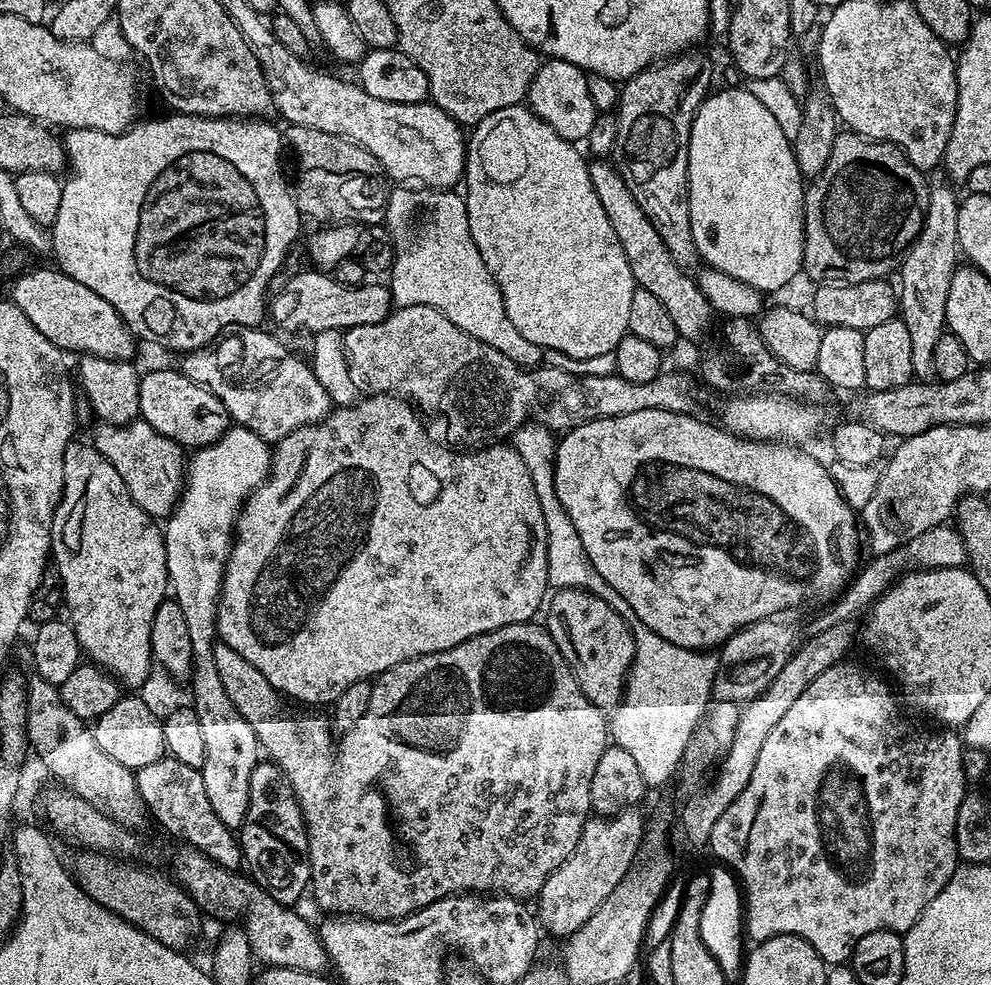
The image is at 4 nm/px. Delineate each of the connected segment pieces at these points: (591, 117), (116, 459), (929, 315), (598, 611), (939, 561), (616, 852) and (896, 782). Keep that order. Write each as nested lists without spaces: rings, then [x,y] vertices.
[[[545,59],[529,87],[526,97],[527,107],[531,108],[537,116],[541,116],[562,138],[573,142],[587,141],[598,115],[594,98],[590,98],[588,78],[589,73],[583,72],[581,68],[570,62]]]
[[[139,418],[128,424],[99,423],[96,427],[98,428],[92,438],[93,447],[121,475],[134,502],[150,517],[170,516],[180,499],[186,471],[186,456],[181,446]]]
[[[934,180],[931,183],[923,228],[904,254],[898,268],[898,277],[900,276],[898,312],[910,333],[913,377],[920,382],[930,382],[937,377],[934,370],[934,349],[938,339],[946,332],[946,301],[949,297],[950,282],[960,260],[958,244],[960,198],[959,195],[956,196],[952,188],[954,186],[949,181],[946,182]]]
[[[562,588],[551,593],[546,604],[546,627],[562,658],[566,658],[572,677],[578,682],[582,694],[605,710],[620,707],[624,698],[624,685],[634,662],[632,625],[628,624],[602,598],[581,588]]]
[[[939,524],[934,530],[926,530],[926,534],[918,534],[918,538],[910,538],[894,550],[881,556],[873,555],[871,559],[868,565],[865,563],[859,569],[850,584],[850,592],[867,602],[874,602],[896,580],[909,572],[926,568],[963,568],[966,564],[964,542],[955,527],[948,524]]]
[[[628,808],[616,816],[597,815],[588,819],[582,838],[578,838],[578,846],[574,846],[574,854],[570,854],[542,886],[538,897],[538,920],[543,931],[553,932],[561,938],[577,932],[602,902],[614,894],[614,886],[618,886],[632,869],[642,851],[645,831],[646,819],[636,808]]]
[[[841,662],[835,664],[830,670],[826,670],[822,674],[818,674],[818,678],[814,678],[814,682],[810,682],[810,686],[806,686],[806,690],[798,699],[795,700],[794,706],[790,706],[790,711],[778,721],[778,726],[774,726],[774,730],[770,730],[770,735],[766,737],[766,743],[762,746],[762,750],[758,754],[758,763],[754,766],[754,774],[750,774],[750,782],[746,782],[746,790],[742,790],[742,794],[738,794],[738,798],[734,798],[734,802],[730,802],[730,806],[726,806],[726,810],[722,814],[722,818],[718,818],[718,822],[714,822],[712,827],[712,839],[710,841],[710,849],[717,856],[717,861],[723,862],[738,877],[739,883],[742,885],[743,895],[746,897],[746,936],[752,942],[761,940],[769,940],[775,936],[797,936],[806,942],[810,942],[810,946],[814,946],[814,950],[829,966],[844,966],[851,961],[854,946],[858,946],[858,942],[862,938],[866,938],[866,934],[874,934],[874,930],[890,929],[891,932],[906,933],[910,930],[910,926],[914,926],[914,922],[920,920],[922,910],[926,910],[930,906],[930,902],[934,902],[934,898],[938,898],[938,894],[942,890],[942,886],[946,886],[946,882],[950,882],[950,878],[956,872],[958,867],[958,855],[956,848],[956,819],[958,818],[959,807],[966,795],[966,781],[964,779],[964,767],[962,766],[962,758],[964,757],[965,746],[961,737],[952,730],[940,730],[944,732],[911,732],[904,725],[904,720],[900,717],[900,708],[896,705],[896,696],[892,693],[893,685],[883,680],[880,676],[875,676],[872,672],[867,672],[864,668],[859,668],[856,664],[848,664],[849,662]]]

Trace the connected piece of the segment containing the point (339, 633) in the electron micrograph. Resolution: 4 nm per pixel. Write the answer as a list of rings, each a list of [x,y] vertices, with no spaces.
[[[368,394],[368,395],[365,395],[365,396],[364,396],[364,397],[363,397],[363,398],[360,398],[360,399],[357,399],[357,401],[356,401],[356,403],[355,403],[355,404],[352,404],[352,405],[351,405],[351,406],[350,406],[350,407],[348,407],[348,408],[341,408],[341,407],[339,407],[339,406],[336,406],[336,407],[333,407],[333,409],[332,409],[332,411],[331,411],[331,412],[329,412],[329,413],[328,413],[328,415],[327,415],[327,416],[325,416],[325,417],[324,417],[324,419],[323,419],[323,420],[321,420],[321,421],[320,421],[320,423],[319,423],[319,424],[311,424],[311,425],[310,425],[310,426],[306,426],[306,427],[305,427],[305,428],[299,428],[299,429],[298,429],[298,430],[294,430],[294,431],[293,431],[293,432],[292,432],[292,433],[290,433],[290,435],[288,435],[288,436],[287,436],[287,437],[286,437],[286,438],[282,438],[282,439],[281,439],[281,440],[278,440],[278,441],[275,441],[275,444],[274,444],[274,447],[273,447],[273,448],[272,448],[272,470],[271,470],[271,472],[269,472],[269,474],[268,474],[268,477],[266,477],[266,478],[265,478],[265,479],[264,479],[264,481],[263,481],[263,482],[262,482],[262,483],[260,483],[260,485],[258,485],[258,487],[256,487],[256,488],[255,488],[255,490],[253,490],[253,492],[252,492],[252,493],[251,493],[251,494],[250,494],[250,495],[249,495],[249,496],[248,496],[248,498],[247,498],[247,500],[245,500],[245,501],[244,501],[244,507],[243,507],[243,508],[241,508],[241,509],[240,509],[240,515],[239,515],[239,516],[237,516],[237,517],[236,517],[236,530],[235,530],[235,533],[234,533],[234,539],[233,539],[233,541],[232,541],[232,551],[231,551],[231,552],[229,552],[229,553],[228,553],[228,566],[227,566],[227,568],[225,568],[225,570],[224,570],[224,585],[222,585],[222,587],[221,587],[221,588],[220,588],[220,602],[219,602],[219,604],[217,604],[217,606],[216,606],[216,630],[217,630],[217,633],[218,633],[218,636],[219,636],[219,639],[220,639],[220,640],[221,640],[221,641],[223,641],[223,643],[225,643],[225,644],[229,644],[229,645],[230,645],[230,647],[232,647],[232,648],[233,648],[233,649],[234,649],[234,650],[238,650],[238,654],[242,654],[242,658],[246,658],[246,662],[250,662],[250,666],[254,666],[254,670],[258,670],[258,671],[259,671],[259,672],[260,672],[260,673],[261,673],[261,674],[262,674],[262,678],[266,678],[266,682],[270,682],[270,686],[271,686],[271,687],[272,687],[272,688],[274,688],[274,689],[276,689],[276,691],[277,691],[277,692],[279,692],[279,693],[281,693],[281,694],[283,694],[283,695],[284,695],[284,696],[285,696],[285,697],[288,697],[288,696],[293,696],[293,698],[294,698],[294,699],[296,699],[296,700],[301,700],[301,702],[302,702],[302,703],[304,703],[304,704],[324,704],[324,706],[330,706],[330,705],[331,705],[331,704],[332,704],[332,703],[333,703],[333,702],[334,702],[334,701],[336,701],[336,699],[338,699],[338,697],[339,697],[339,695],[341,695],[341,694],[342,694],[342,690],[346,690],[346,686],[352,686],[352,685],[353,685],[353,684],[354,684],[354,682],[358,682],[358,681],[359,681],[359,680],[368,680],[368,679],[369,679],[369,678],[375,678],[375,677],[378,677],[378,676],[380,676],[380,675],[382,675],[382,673],[383,673],[383,672],[385,672],[385,671],[386,671],[386,670],[390,670],[390,669],[391,669],[391,668],[393,668],[393,667],[394,667],[394,666],[398,666],[398,665],[399,665],[399,664],[401,664],[401,663],[402,663],[402,662],[406,662],[406,661],[407,661],[407,660],[413,660],[413,659],[414,659],[414,658],[418,658],[418,657],[419,657],[419,656],[425,656],[425,655],[426,655],[426,654],[434,654],[434,653],[435,653],[435,652],[441,652],[441,651],[442,651],[442,650],[450,650],[450,649],[451,649],[451,648],[453,648],[453,647],[454,647],[454,646],[458,646],[458,645],[459,645],[459,644],[461,644],[461,643],[462,643],[462,642],[466,642],[466,641],[467,641],[467,640],[469,640],[469,639],[470,639],[470,638],[474,638],[474,637],[475,637],[475,636],[477,636],[477,635],[478,635],[478,634],[486,634],[486,633],[487,633],[487,632],[493,632],[493,631],[494,631],[494,630],[498,630],[498,629],[499,629],[499,628],[501,628],[501,627],[502,627],[502,626],[510,626],[510,625],[511,625],[511,624],[526,624],[526,623],[529,623],[529,622],[532,622],[532,621],[535,621],[535,620],[536,620],[536,619],[537,619],[537,617],[536,617],[536,611],[538,611],[538,610],[539,610],[539,608],[540,608],[540,611],[541,611],[541,609],[543,609],[543,608],[544,608],[544,607],[545,607],[545,604],[546,604],[546,597],[547,597],[547,596],[548,596],[548,595],[549,595],[549,592],[550,592],[550,585],[549,585],[549,580],[548,580],[548,532],[547,532],[547,526],[546,526],[546,522],[545,522],[545,521],[544,521],[544,520],[543,520],[543,510],[542,510],[542,506],[541,506],[541,505],[540,505],[540,504],[539,504],[539,498],[538,498],[538,494],[537,494],[537,493],[536,493],[536,490],[535,490],[535,482],[534,482],[534,478],[533,478],[533,477],[532,477],[532,476],[531,476],[531,472],[530,472],[530,470],[528,470],[528,469],[527,469],[527,466],[526,466],[526,463],[525,463],[525,462],[523,462],[523,460],[522,460],[522,458],[521,458],[521,457],[520,457],[520,456],[519,456],[519,455],[518,455],[518,454],[517,454],[517,453],[516,453],[516,451],[515,451],[515,449],[514,449],[514,448],[513,448],[513,446],[512,446],[512,444],[511,444],[511,443],[508,443],[508,442],[493,442],[493,443],[491,443],[491,444],[489,444],[489,445],[487,445],[487,446],[480,446],[480,447],[477,447],[477,448],[476,448],[476,449],[475,449],[475,450],[460,450],[460,451],[457,451],[457,452],[460,452],[460,453],[458,453],[458,454],[457,454],[457,456],[452,456],[452,452],[451,452],[451,450],[452,450],[452,451],[453,451],[453,449],[452,449],[452,448],[451,448],[451,447],[448,447],[448,448],[449,448],[449,449],[448,449],[448,448],[443,448],[443,446],[442,446],[442,445],[440,445],[440,444],[439,444],[439,442],[438,442],[438,441],[436,441],[436,440],[431,440],[431,438],[430,438],[430,437],[428,437],[428,432],[427,432],[427,430],[426,430],[426,429],[424,429],[424,428],[423,428],[423,426],[422,426],[422,425],[420,425],[420,420],[419,420],[419,418],[420,418],[420,419],[421,419],[421,417],[420,417],[420,416],[419,416],[419,415],[418,415],[418,412],[417,412],[417,409],[416,409],[416,408],[415,408],[415,407],[413,407],[413,405],[412,405],[412,404],[411,404],[411,403],[409,403],[409,401],[406,401],[406,400],[401,400],[401,399],[400,399],[400,397],[399,397],[399,396],[390,396],[390,395],[387,395],[387,394]]]

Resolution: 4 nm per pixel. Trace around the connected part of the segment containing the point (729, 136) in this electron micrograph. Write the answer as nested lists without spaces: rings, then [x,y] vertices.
[[[747,87],[724,88],[721,92],[713,91],[702,101],[693,120],[689,140],[688,194],[690,206],[690,226],[693,230],[693,242],[699,252],[699,259],[709,268],[722,270],[722,274],[730,274],[730,278],[738,278],[738,282],[746,282],[746,286],[754,286],[760,292],[771,294],[784,288],[797,275],[801,275],[804,266],[804,194],[806,181],[798,170],[796,155],[792,149],[792,141],[788,140],[777,119],[766,107],[758,102]]]

